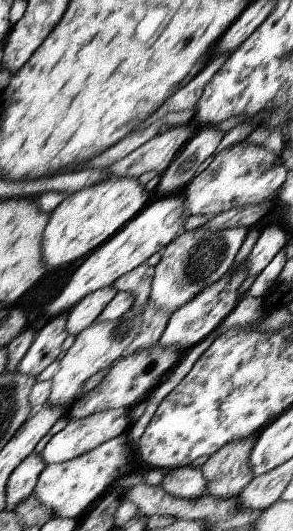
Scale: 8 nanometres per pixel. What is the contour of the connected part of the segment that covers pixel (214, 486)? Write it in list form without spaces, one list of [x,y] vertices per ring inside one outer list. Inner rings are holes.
[[[255,435],[233,439],[208,457],[200,468],[206,480],[207,493],[225,498],[243,492],[253,478],[249,461],[256,440]]]

